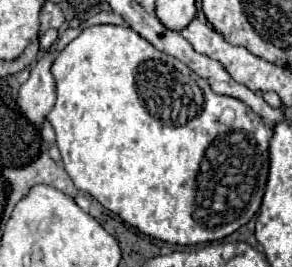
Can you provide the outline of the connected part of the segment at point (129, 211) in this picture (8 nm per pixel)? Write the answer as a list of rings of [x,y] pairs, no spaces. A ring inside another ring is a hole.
[[[97,25],[97,27],[83,29],[81,35],[75,37],[57,55],[51,73],[57,83],[57,101],[55,101],[55,107],[47,115],[47,121],[55,129],[65,171],[69,173],[69,177],[73,179],[73,183],[79,191],[85,191],[91,197],[95,197],[105,209],[119,215],[131,227],[139,229],[141,233],[145,233],[153,239],[161,239],[161,241],[173,243],[173,245],[199,245],[199,243],[211,243],[211,241],[225,239],[227,235],[231,235],[233,231],[243,227],[259,211],[261,197],[265,191],[265,181],[267,181],[267,169],[269,169],[267,147],[269,147],[269,137],[273,135],[273,131],[243,101],[215,93],[207,79],[199,77],[195,71],[191,71],[179,59],[155,49],[147,39],[143,39],[139,33],[135,33],[133,29],[129,29],[125,25],[123,27]],[[225,111],[227,111],[227,123],[221,121],[221,115]]]

